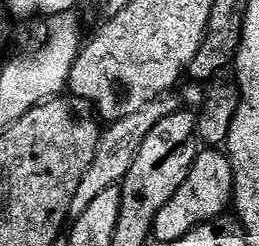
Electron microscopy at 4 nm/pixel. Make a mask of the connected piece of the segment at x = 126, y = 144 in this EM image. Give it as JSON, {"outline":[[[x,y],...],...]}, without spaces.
{"outline":[[[169,93],[156,99],[150,105],[146,105],[146,109],[138,109],[138,113],[134,113],[130,117],[115,120],[109,126],[112,128],[109,131],[107,128],[101,134],[98,153],[94,153],[94,161],[90,161],[90,169],[86,169],[86,173],[82,176],[82,181],[78,184],[78,190],[74,192],[71,209],[73,216],[86,213],[86,208],[89,207],[90,201],[94,201],[94,197],[98,197],[98,193],[123,184],[134,157],[140,151],[140,146],[146,137],[146,133],[150,133],[150,129],[154,129],[154,125],[158,125],[158,121],[162,121],[162,117],[170,117],[170,113],[178,110],[178,103],[176,103],[174,96],[175,94]]]}

